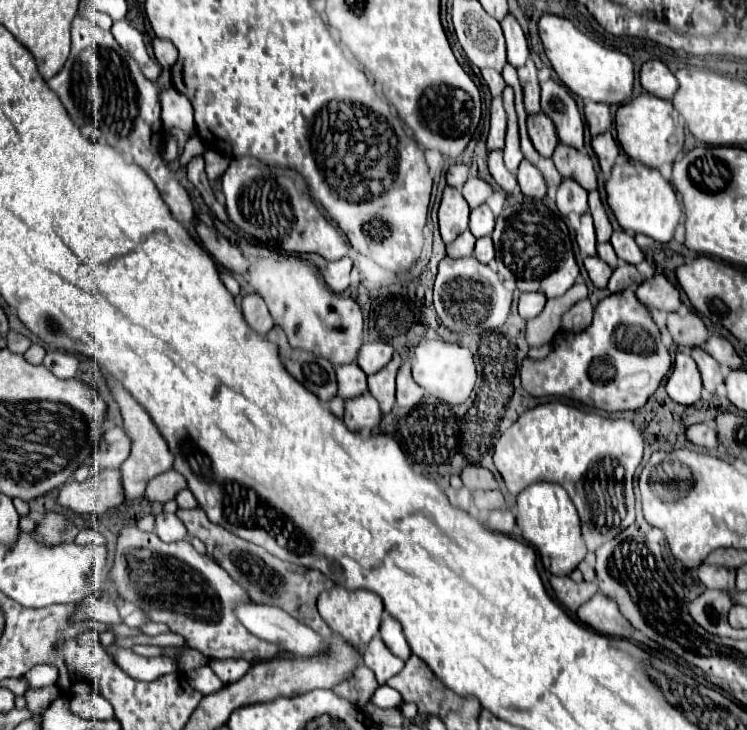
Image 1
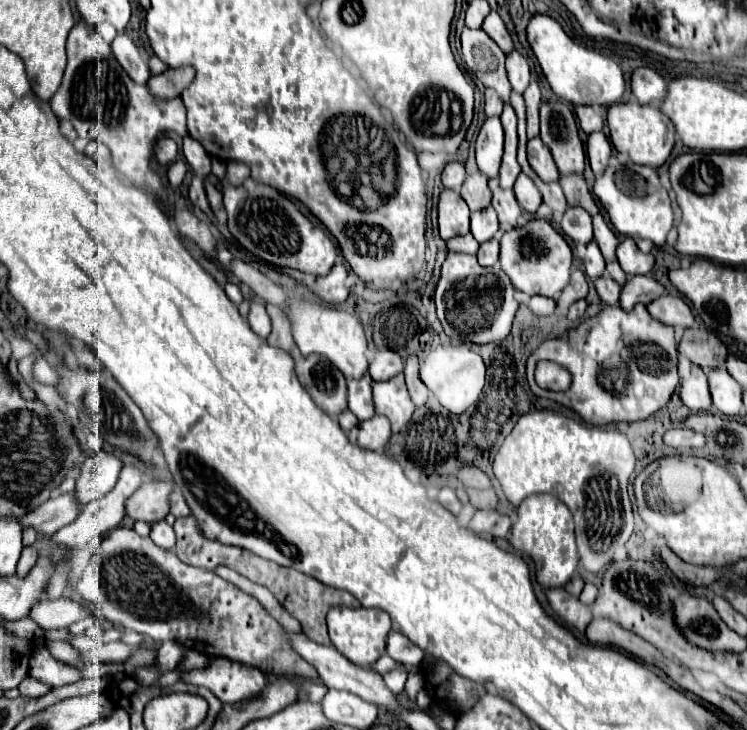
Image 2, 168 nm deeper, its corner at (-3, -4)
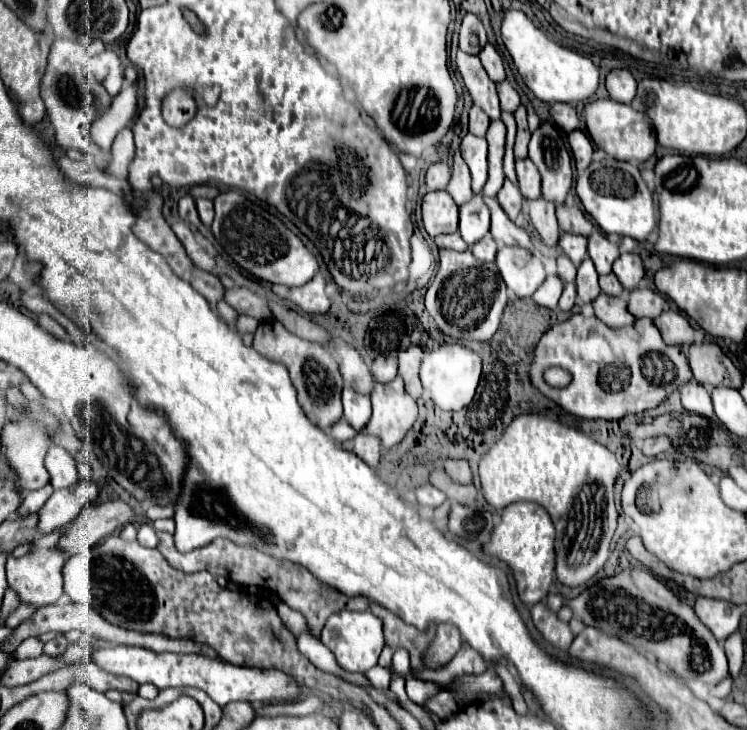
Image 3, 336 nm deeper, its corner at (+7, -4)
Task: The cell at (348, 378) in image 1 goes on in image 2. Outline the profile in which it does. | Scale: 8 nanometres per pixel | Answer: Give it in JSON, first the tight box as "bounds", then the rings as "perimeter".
{"bounds":[347,375,375,421],"perimeter":[[[363,375],[361,379],[349,379],[347,381],[349,411],[355,413],[355,417],[359,421],[365,421],[371,415],[375,415],[373,401],[371,401],[371,383],[373,383],[373,379],[369,375]]]}

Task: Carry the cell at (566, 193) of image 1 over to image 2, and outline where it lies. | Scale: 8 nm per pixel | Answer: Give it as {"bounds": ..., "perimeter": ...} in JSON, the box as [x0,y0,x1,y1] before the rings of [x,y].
{"bounds":[561,207,593,243],"perimeter":[[[569,207],[561,219],[561,227],[575,243],[589,243],[593,239],[591,215],[583,207]]]}

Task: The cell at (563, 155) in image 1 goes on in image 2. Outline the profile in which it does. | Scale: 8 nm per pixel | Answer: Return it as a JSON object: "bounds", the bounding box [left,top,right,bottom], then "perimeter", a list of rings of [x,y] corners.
{"bounds":[559,175,599,215],"perimeter":[[[561,175],[559,183],[563,187],[563,193],[565,193],[569,205],[579,205],[579,207],[587,209],[591,215],[595,215],[599,211],[593,195],[589,193],[587,181],[583,175]]]}

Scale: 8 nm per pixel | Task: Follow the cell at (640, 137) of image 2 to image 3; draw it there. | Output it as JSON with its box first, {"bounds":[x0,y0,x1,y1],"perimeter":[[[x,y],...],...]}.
{"bounds":[583,99,657,163],"perimeter":[[[597,99],[597,101],[591,101],[585,105],[583,121],[585,121],[587,133],[595,141],[595,145],[619,161],[643,163],[655,153],[657,139],[655,139],[651,121],[645,115],[641,115],[639,111],[633,111],[631,105],[625,105],[625,103],[619,103],[613,99]]]}

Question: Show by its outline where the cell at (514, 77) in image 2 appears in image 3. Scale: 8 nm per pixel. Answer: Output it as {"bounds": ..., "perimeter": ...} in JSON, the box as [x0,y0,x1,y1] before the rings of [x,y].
{"bounds":[497,81,519,113],"perimeter":[[[509,81],[499,83],[497,91],[499,91],[499,99],[501,99],[501,111],[515,113],[515,109],[519,107],[519,95],[517,95],[517,91],[509,85]]]}

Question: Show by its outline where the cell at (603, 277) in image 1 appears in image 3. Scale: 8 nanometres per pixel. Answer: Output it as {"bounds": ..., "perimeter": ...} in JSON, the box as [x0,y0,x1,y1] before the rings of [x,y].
{"bounds":[593,293,635,329],"perimeter":[[[601,293],[593,301],[593,307],[595,307],[597,319],[601,319],[605,325],[609,325],[613,329],[635,325],[635,317],[629,315],[629,311],[625,307],[625,297],[617,299],[617,297],[609,297],[609,295]]]}

